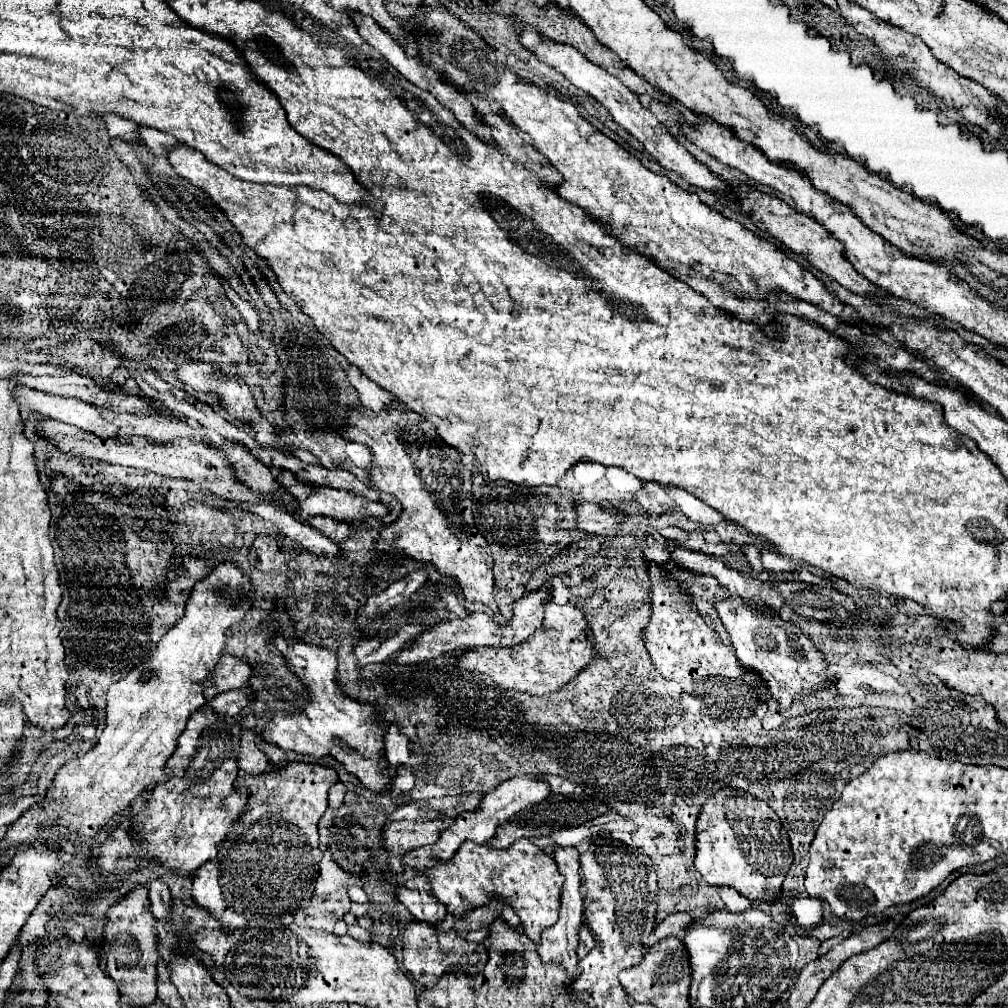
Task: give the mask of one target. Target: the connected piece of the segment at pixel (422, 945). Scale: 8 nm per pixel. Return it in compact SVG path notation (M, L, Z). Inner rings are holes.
M409 922L403 932L403 966L407 968L409 974L421 984L421 986L431 986L437 984L437 980L449 972L451 966L461 964L461 966L471 966L475 968L477 974L483 972L487 964L487 950L481 944L473 944L463 940L457 932L437 932L431 924L425 922Z

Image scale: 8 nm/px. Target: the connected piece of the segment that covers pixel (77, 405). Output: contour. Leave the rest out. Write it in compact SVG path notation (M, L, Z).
M19 386L15 392L15 400L21 408L21 414L27 418L31 414L39 414L45 418L53 418L65 424L73 424L79 430L91 432L95 436L115 436L117 428L99 414L97 406L91 406L77 398L63 398L63 396L51 396L39 390L31 390L25 386Z

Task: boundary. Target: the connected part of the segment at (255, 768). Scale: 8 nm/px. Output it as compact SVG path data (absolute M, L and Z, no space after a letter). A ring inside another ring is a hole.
M251 732L241 736L241 748L235 760L237 760L241 774L263 774L265 770L269 770L267 756L261 750L257 750L255 734Z

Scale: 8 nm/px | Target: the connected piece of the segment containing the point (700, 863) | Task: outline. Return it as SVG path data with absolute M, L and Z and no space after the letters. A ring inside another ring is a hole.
M719 788L701 804L695 826L695 868L711 886L731 886L753 902L773 902L791 862L791 844L767 802L739 788Z

